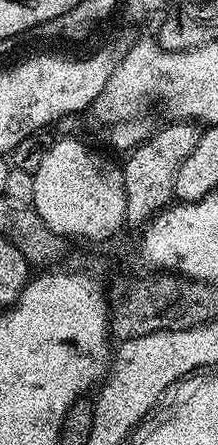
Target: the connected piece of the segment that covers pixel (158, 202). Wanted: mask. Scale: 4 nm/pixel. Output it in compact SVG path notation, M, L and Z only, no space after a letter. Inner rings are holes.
M168 122L165 128L151 133L148 139L137 144L127 153L128 161L123 161L124 185L126 186L127 223L147 225L153 216L158 215L173 203L176 195L178 170L186 158L190 158L194 146L198 146L202 132L192 122Z

